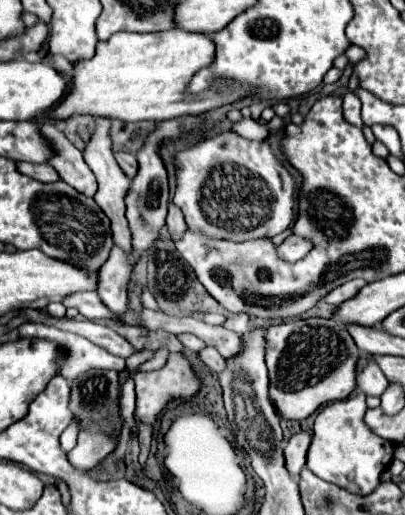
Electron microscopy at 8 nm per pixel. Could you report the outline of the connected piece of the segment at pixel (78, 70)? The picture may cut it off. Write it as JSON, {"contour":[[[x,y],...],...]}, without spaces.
{"contour":[[[178,28],[154,34],[114,34],[110,40],[98,42],[96,54],[90,60],[72,64],[68,96],[52,112],[48,112],[48,118],[66,120],[70,116],[88,114],[92,118],[122,122],[168,120],[182,114],[202,114],[230,104],[240,98],[244,90],[208,90],[198,96],[188,96],[184,92],[186,82],[202,66],[208,66],[212,56],[214,44],[206,34],[192,34]]]}

